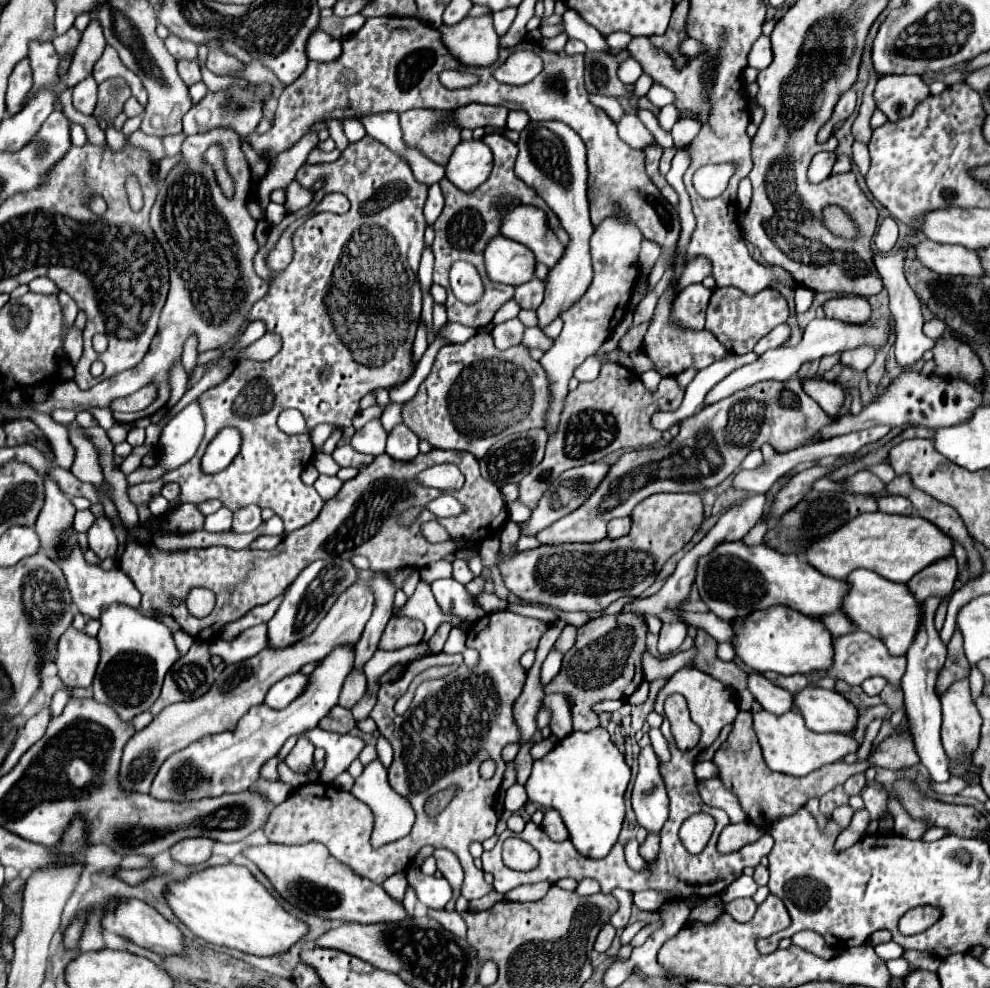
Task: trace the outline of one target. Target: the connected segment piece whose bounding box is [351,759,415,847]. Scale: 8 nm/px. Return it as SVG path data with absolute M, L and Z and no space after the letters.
M379 759L371 761L369 765L365 765L363 773L355 779L355 785L353 785L351 793L357 799L361 799L363 803L367 803L371 807L373 815L375 815L375 825L373 825L373 833L371 833L371 845L373 847L383 847L383 845L387 845L391 841L397 841L397 839L409 835L409 831L411 831L411 827L415 823L415 811L413 811L411 803L403 795L395 793L389 787L387 769L381 765Z

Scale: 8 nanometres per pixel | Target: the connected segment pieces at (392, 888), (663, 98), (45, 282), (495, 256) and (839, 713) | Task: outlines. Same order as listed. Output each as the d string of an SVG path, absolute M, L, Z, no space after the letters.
M395 873L391 875L389 879L385 879L383 883L383 889L397 901L403 901L403 895L405 895L405 889L407 889L407 879L403 873Z
M653 83L653 87L649 89L647 97L649 97L651 103L655 103L655 105L659 105L659 107L663 107L663 105L673 105L673 103L675 103L673 91L669 91L667 87L663 87L663 85L659 85L659 83Z
M37 277L37 279L33 279L31 283L29 283L29 287L31 287L31 291L35 291L35 293L45 293L45 295L57 295L59 293L59 289L57 289L57 285L49 279L49 277Z
M497 237L485 249L485 265L489 279L517 287L535 277L537 259L525 245Z
M811 685L795 695L795 709L805 717L807 727L817 733L851 733L859 719L857 707L841 693Z

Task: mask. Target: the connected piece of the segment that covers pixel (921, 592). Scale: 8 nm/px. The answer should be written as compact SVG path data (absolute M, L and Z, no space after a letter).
M955 557L941 559L933 565L929 565L925 571L919 571L907 587L913 591L917 601L923 601L927 597L943 597L953 591L953 581L957 579L957 561Z

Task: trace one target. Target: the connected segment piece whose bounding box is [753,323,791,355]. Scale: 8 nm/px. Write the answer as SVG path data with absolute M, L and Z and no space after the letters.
M783 323L783 325L779 325L779 327L775 327L769 335L765 335L759 343L757 343L757 347L753 349L757 355L761 355L761 353L765 353L765 351L769 351L769 349L777 349L777 347L781 347L781 345L785 345L787 341L789 341L789 337L791 337L791 327L787 325L787 323Z

